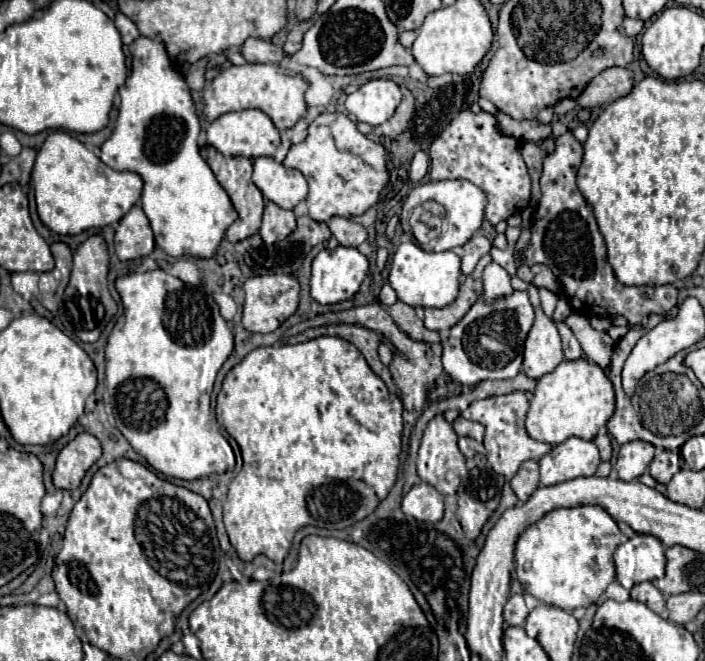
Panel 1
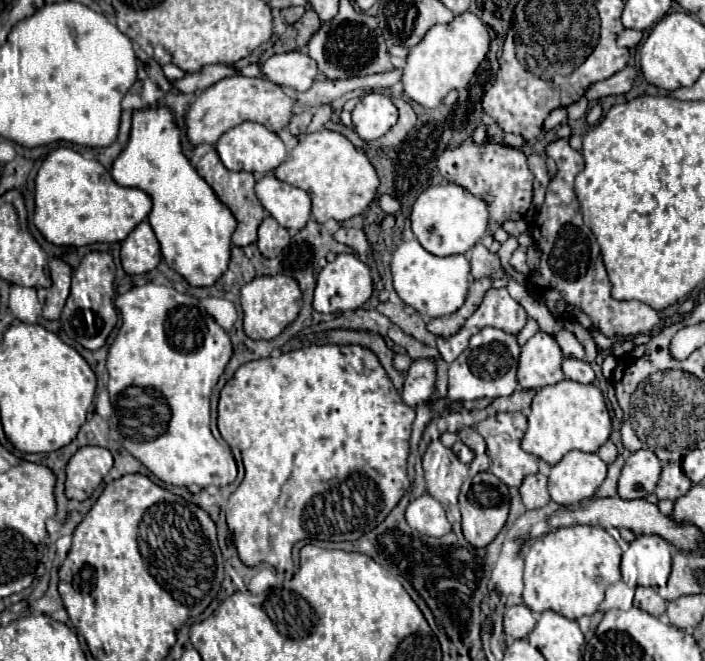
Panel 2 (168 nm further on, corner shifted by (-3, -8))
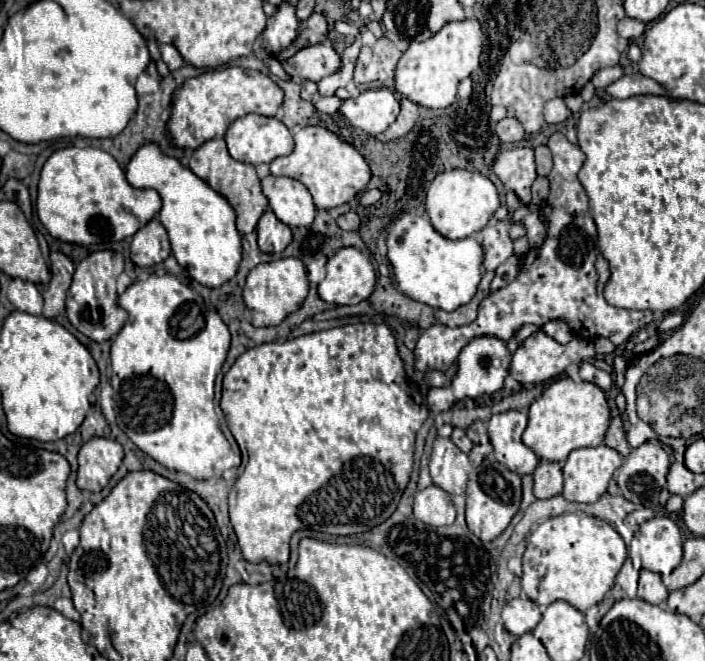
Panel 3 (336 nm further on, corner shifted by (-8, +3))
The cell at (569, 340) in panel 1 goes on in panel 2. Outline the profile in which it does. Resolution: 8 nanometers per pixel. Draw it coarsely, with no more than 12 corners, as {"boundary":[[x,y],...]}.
{"boundary":[[564,359],[566,379],[594,383],[590,363],[582,359]]}

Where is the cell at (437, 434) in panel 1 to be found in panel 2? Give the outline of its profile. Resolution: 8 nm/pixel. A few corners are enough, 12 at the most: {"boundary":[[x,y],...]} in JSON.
{"boundary":[[440,439],[424,453],[426,489],[456,505],[468,467]]}

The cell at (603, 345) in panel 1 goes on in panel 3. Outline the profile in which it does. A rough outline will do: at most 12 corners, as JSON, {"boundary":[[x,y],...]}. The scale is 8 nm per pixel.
{"boundary":[[561,320],[541,326],[547,336],[561,344],[573,338],[569,326]]}

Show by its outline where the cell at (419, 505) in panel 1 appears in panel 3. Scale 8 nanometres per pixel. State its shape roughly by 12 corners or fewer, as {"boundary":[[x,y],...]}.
{"boundary":[[439,486],[415,494],[413,516],[429,526],[455,522],[451,494]]}

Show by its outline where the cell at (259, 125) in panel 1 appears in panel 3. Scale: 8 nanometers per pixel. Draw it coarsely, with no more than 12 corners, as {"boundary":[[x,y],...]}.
{"boundary":[[237,118],[225,134],[229,154],[269,164],[293,152],[277,118]]}

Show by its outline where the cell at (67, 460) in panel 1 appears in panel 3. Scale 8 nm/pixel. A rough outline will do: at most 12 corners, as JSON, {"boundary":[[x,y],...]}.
{"boundary":[[109,438],[79,450],[77,486],[101,492],[123,460]]}

